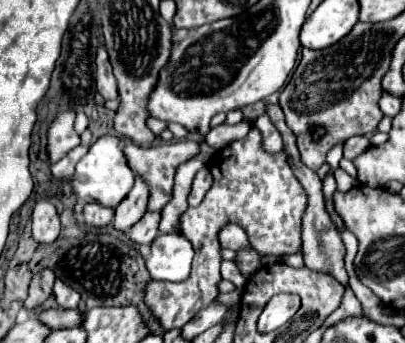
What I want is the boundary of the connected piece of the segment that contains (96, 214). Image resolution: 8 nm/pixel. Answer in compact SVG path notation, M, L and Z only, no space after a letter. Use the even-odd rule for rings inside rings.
M89 203L83 207L83 223L89 229L103 229L111 223L113 219L113 209L97 205L97 203Z

